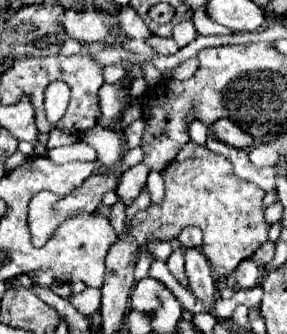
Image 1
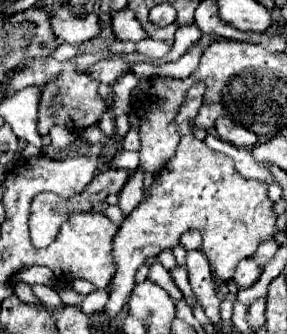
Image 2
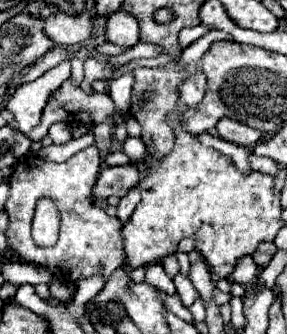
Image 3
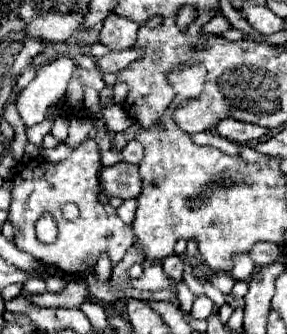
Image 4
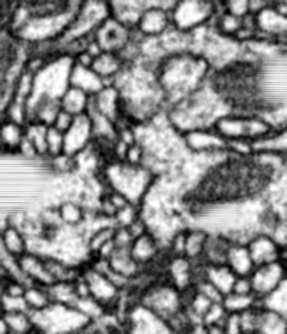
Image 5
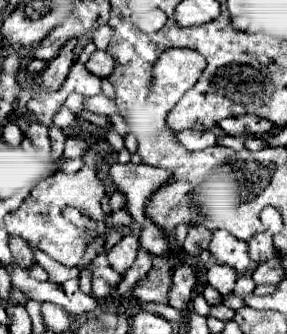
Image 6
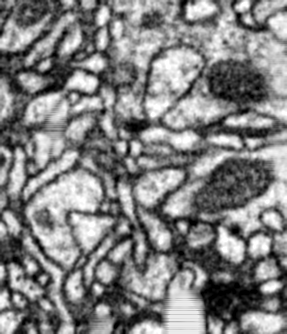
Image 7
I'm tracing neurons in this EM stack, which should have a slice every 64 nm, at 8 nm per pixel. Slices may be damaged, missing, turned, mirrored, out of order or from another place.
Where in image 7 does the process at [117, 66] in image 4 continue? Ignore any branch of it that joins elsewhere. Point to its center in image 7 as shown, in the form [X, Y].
[97, 63]

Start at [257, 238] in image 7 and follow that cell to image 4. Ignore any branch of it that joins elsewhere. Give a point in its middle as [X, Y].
[264, 254]

